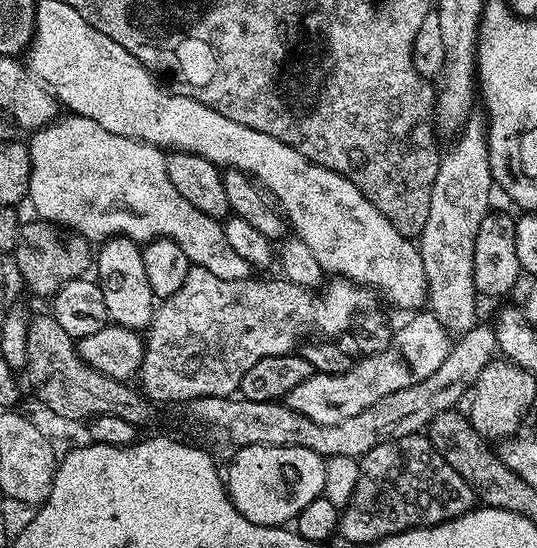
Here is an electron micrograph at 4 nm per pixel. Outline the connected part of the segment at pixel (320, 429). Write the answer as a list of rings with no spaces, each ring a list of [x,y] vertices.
[[[477,322],[470,331],[463,333],[463,336],[453,343],[446,362],[442,362],[442,366],[438,366],[438,370],[434,370],[434,374],[430,374],[430,378],[422,378],[422,382],[418,382],[414,386],[406,386],[402,390],[395,390],[394,393],[379,398],[378,402],[366,407],[366,410],[355,415],[354,418],[343,419],[342,422],[333,425],[319,425],[318,422],[311,421],[310,418],[295,412],[294,409],[288,408],[282,402],[273,402],[271,400],[254,402],[253,400],[233,398],[232,396],[194,398],[183,405],[182,411],[194,423],[201,424],[204,427],[205,438],[213,440],[216,444],[232,443],[232,446],[236,448],[245,448],[255,444],[278,446],[279,448],[305,448],[306,450],[314,450],[314,454],[325,458],[329,456],[354,456],[359,458],[365,456],[370,450],[374,450],[374,446],[378,446],[382,442],[390,442],[403,436],[415,436],[423,433],[439,412],[455,409],[459,405],[456,403],[464,395],[465,397],[469,395],[470,389],[479,375],[482,374],[482,370],[486,369],[489,363],[495,361],[497,356],[495,327],[491,323]]]

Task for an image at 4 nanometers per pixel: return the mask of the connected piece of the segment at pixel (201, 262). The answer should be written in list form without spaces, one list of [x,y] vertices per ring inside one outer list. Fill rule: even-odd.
[[[71,114],[61,115],[44,128],[35,129],[31,136],[32,140],[27,141],[32,169],[26,200],[32,203],[41,221],[48,221],[89,242],[103,242],[114,236],[125,236],[137,242],[170,238],[182,246],[189,265],[210,270],[210,274],[218,274],[218,278],[247,280],[253,275],[251,264],[226,240],[223,223],[202,214],[202,210],[194,210],[194,206],[174,190],[170,174],[166,174],[166,156],[161,149],[145,140],[110,134],[110,130],[102,130],[98,122]]]

